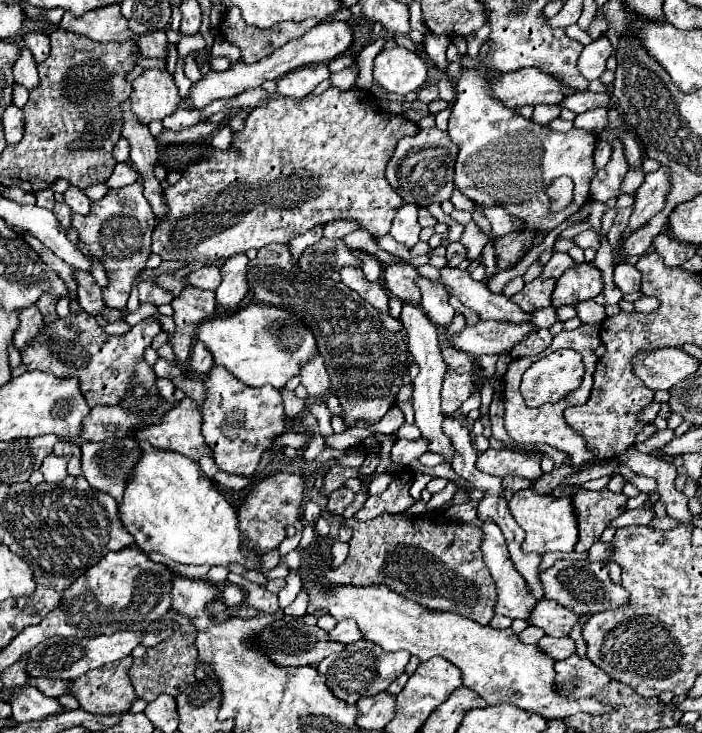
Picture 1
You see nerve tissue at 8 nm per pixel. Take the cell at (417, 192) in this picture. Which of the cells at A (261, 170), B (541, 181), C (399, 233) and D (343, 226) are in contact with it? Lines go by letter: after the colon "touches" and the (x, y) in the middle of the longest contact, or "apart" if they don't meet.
A: touches (388, 161)
B: touches (456, 156)
C: touches (412, 203)
D: apart

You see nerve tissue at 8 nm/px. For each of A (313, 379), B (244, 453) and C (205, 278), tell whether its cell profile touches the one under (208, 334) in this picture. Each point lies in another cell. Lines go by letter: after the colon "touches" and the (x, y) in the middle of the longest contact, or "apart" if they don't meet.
A: touches (305, 362)
B: touches (242, 381)
C: apart

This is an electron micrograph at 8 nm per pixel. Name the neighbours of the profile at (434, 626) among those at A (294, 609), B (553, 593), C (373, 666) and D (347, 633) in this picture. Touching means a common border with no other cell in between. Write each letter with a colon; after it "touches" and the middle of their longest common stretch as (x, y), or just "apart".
A: touches (307, 600)
B: apart
C: touches (387, 650)
D: touches (356, 624)

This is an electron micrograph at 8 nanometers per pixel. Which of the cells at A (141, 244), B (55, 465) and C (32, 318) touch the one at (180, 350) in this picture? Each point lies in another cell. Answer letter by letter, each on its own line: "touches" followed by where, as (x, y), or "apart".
A: apart
B: apart
C: apart

